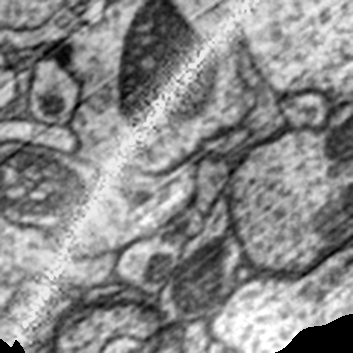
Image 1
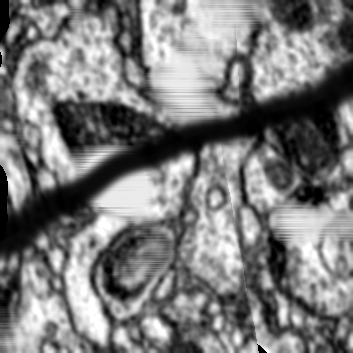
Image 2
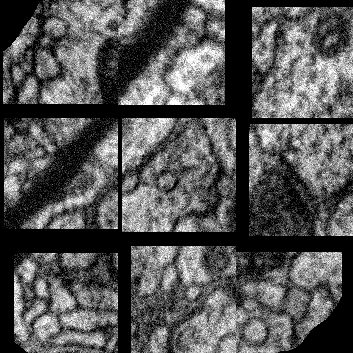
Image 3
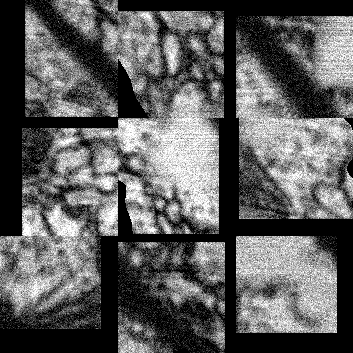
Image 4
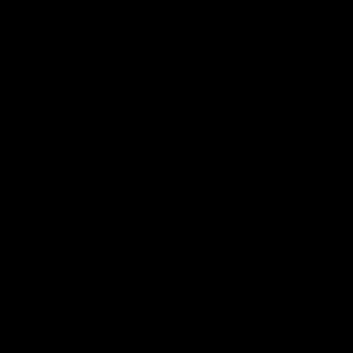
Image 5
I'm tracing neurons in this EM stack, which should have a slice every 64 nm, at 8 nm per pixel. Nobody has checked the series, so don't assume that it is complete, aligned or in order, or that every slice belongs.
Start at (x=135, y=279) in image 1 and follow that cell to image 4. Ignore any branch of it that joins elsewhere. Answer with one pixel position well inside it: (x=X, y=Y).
(x=67, y=212)

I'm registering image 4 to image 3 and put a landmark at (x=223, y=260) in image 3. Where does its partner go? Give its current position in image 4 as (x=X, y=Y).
(x=32, y=197)

